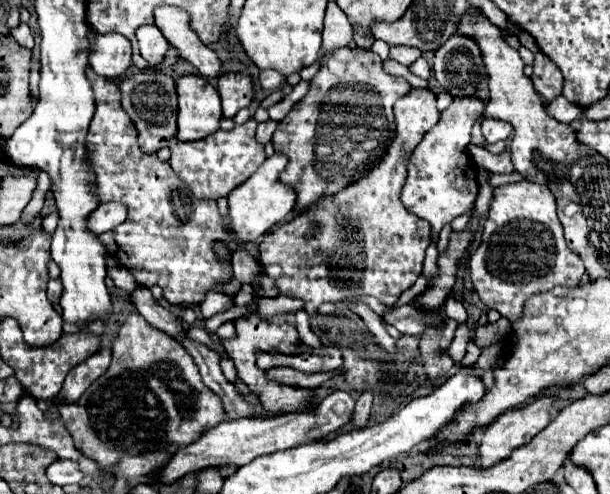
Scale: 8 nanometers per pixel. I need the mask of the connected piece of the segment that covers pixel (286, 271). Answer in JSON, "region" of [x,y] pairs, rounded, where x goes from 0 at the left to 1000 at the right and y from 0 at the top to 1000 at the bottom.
{"region":[[[675,180],[669,192],[656,196],[646,209],[646,241],[649,277],[636,294],[633,314],[607,338],[603,354],[574,370],[570,379],[564,379],[564,387],[554,387],[551,395],[534,395],[525,411],[505,419],[489,439],[482,439],[475,447],[482,451],[475,460],[475,476],[466,472],[466,480],[456,484],[456,472],[449,472],[443,484],[433,484],[426,492],[430,549],[456,573],[462,597],[498,605],[505,638],[518,638],[518,621],[531,609],[561,609],[564,601],[590,597],[616,597],[623,613],[643,621],[649,617],[652,601],[666,585],[672,585],[692,553],[695,508],[705,496],[705,455],[702,447],[666,427],[656,407],[656,387],[662,379],[662,362],[669,350],[666,334],[679,298],[689,289],[695,269],[721,241],[715,192],[702,180]]]}

